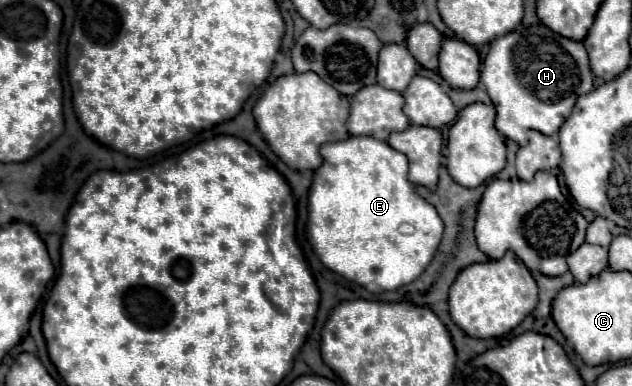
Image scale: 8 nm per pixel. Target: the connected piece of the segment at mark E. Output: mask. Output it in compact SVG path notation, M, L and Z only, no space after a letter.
M348 137L346 141L326 143L320 147L320 153L324 163L314 173L308 197L308 241L314 253L328 269L346 275L346 279L356 281L372 293L392 291L412 283L432 261L444 225L436 209L408 181L408 157L374 137Z

